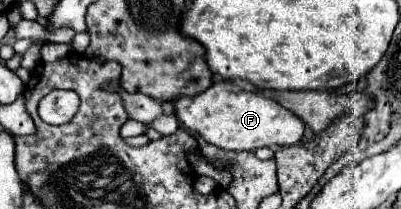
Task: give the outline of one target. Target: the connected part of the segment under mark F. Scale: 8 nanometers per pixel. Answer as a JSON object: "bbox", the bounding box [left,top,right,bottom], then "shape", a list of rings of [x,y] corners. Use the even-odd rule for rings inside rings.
{"bbox":[174,81,306,151],"shape":[[[218,81],[208,87],[204,93],[194,97],[178,97],[174,101],[178,121],[190,129],[200,133],[208,143],[226,149],[226,151],[256,151],[260,147],[280,149],[298,145],[304,137],[306,125],[300,117],[280,107],[276,101],[266,99],[260,93],[242,91],[230,81]]]}

